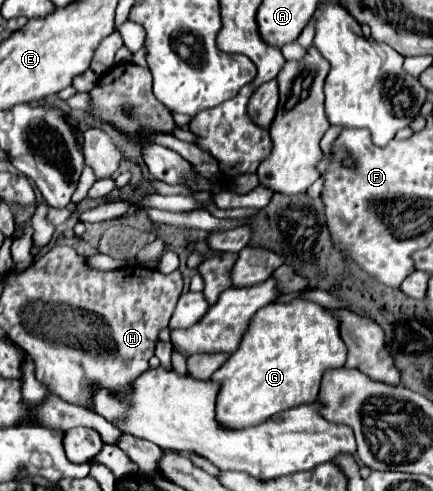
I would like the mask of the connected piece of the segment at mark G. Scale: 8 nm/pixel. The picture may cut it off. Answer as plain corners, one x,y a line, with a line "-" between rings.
306,298
264,306
254,314
240,348
212,374
222,386
216,404
218,422
226,428
248,428
294,406
316,402
324,372
342,368
346,352
338,320
324,306

